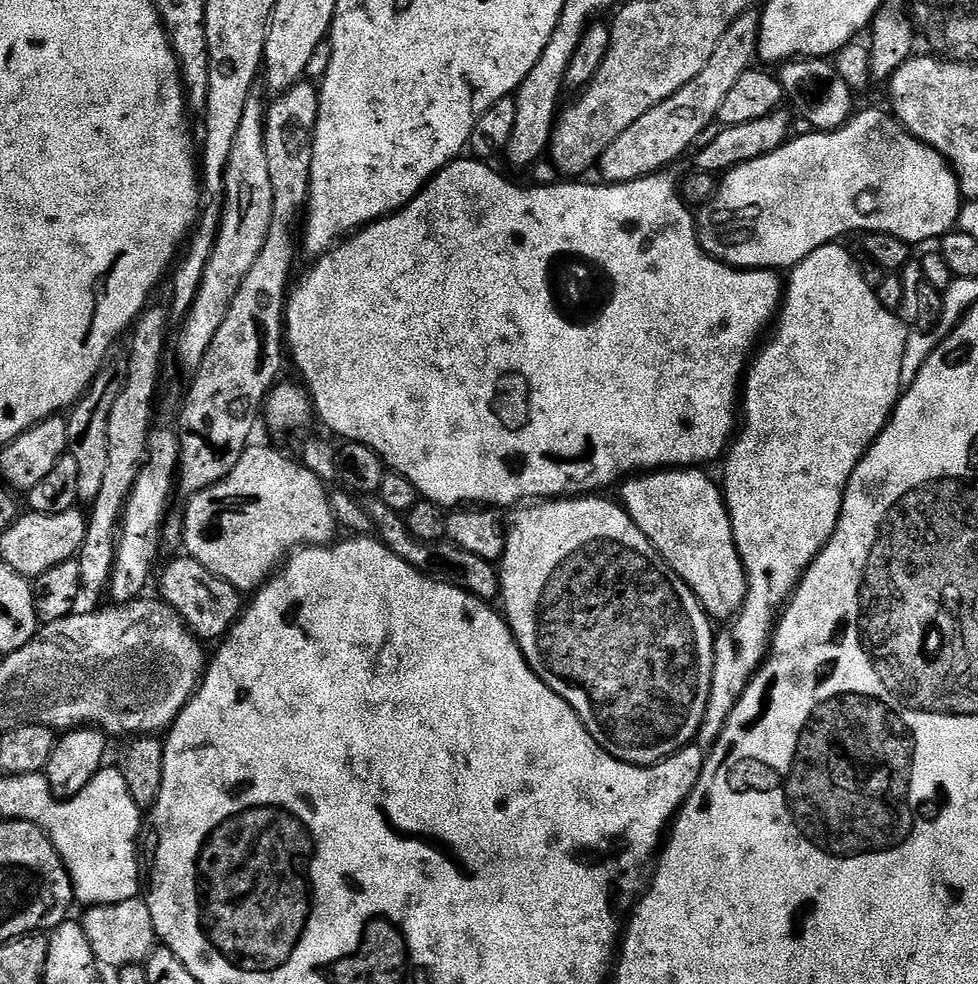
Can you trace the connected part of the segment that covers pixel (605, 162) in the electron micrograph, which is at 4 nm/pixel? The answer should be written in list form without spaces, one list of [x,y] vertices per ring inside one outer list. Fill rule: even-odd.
[[[755,11],[743,12],[726,30],[722,42],[710,54],[706,70],[694,78],[678,94],[666,98],[654,110],[642,114],[630,130],[626,130],[605,150],[598,161],[598,172],[609,184],[629,184],[644,176],[655,176],[667,164],[672,164],[692,143],[703,137],[704,131],[719,117],[720,107],[742,74],[753,71],[760,51],[760,18]]]

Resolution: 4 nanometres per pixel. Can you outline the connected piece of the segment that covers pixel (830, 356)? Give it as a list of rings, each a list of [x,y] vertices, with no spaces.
[[[833,242],[822,246],[818,250],[814,250],[814,254],[807,256],[801,264],[797,264],[795,268],[791,269],[789,276],[792,277],[786,280],[786,291],[782,307],[778,313],[780,329],[776,333],[773,331],[771,333],[771,336],[773,335],[772,341],[764,349],[761,347],[755,353],[750,367],[747,369],[746,379],[742,384],[742,427],[735,433],[734,439],[727,449],[726,459],[723,461],[723,464],[725,464],[722,491],[724,502],[728,505],[728,517],[734,530],[734,540],[741,558],[744,559],[744,569],[748,575],[748,602],[745,604],[743,612],[735,619],[733,624],[736,625],[729,632],[723,633],[721,631],[716,637],[710,698],[698,737],[699,747],[705,750],[710,750],[716,745],[716,739],[722,734],[722,730],[726,726],[726,718],[730,718],[738,698],[742,698],[746,686],[751,682],[752,677],[760,671],[760,665],[767,660],[772,637],[782,609],[792,599],[796,589],[800,587],[805,572],[816,560],[816,556],[823,551],[830,542],[832,535],[836,533],[836,527],[842,514],[842,502],[846,494],[846,486],[850,482],[858,462],[868,453],[869,446],[879,438],[880,431],[888,425],[888,419],[892,417],[892,410],[900,401],[902,395],[900,383],[902,382],[902,354],[908,341],[906,329],[901,324],[897,313],[886,310],[882,306],[882,302],[876,296],[874,289],[866,282],[861,265],[859,263],[856,265],[855,258],[842,245],[843,243]]]

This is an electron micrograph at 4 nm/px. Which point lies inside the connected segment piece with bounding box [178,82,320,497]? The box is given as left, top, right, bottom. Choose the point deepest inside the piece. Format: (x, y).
(228, 392)

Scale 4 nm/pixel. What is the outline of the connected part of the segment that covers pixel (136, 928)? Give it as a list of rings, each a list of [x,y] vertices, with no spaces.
[[[136,897],[116,904],[91,905],[83,912],[85,914],[80,918],[83,933],[86,934],[87,942],[94,950],[97,961],[103,967],[121,968],[147,961],[149,953],[156,946],[156,935],[145,899]]]

